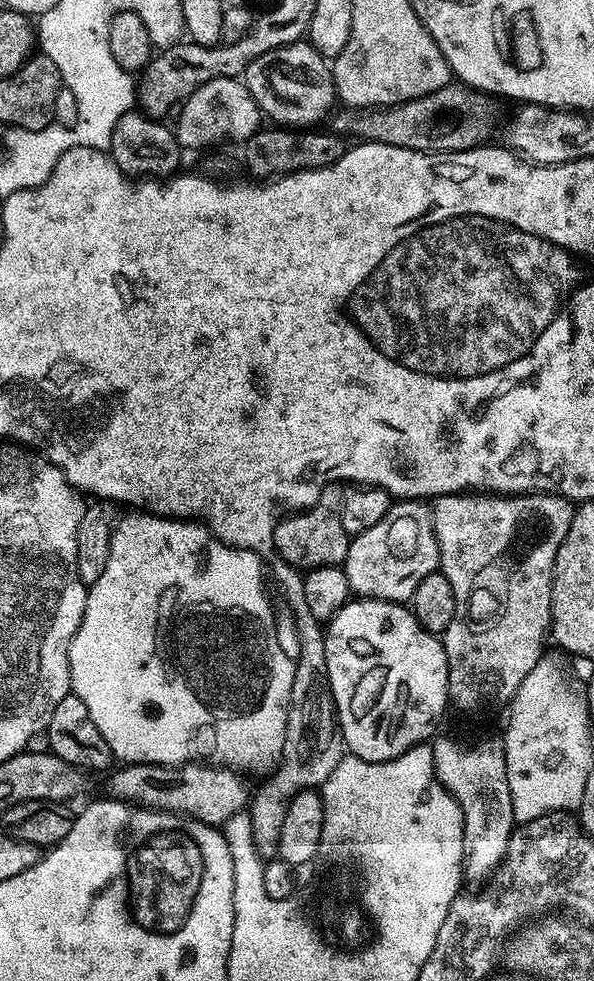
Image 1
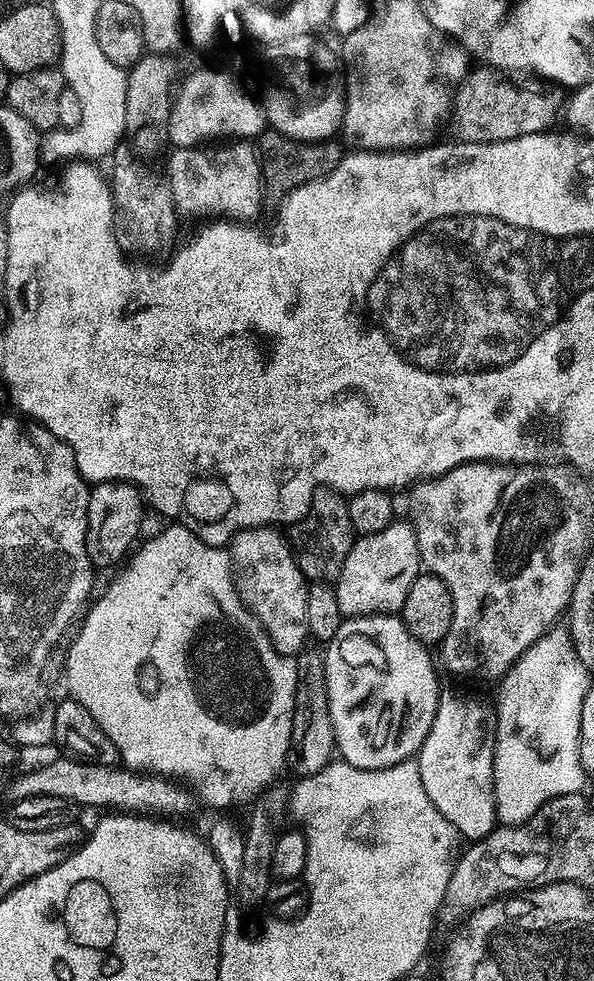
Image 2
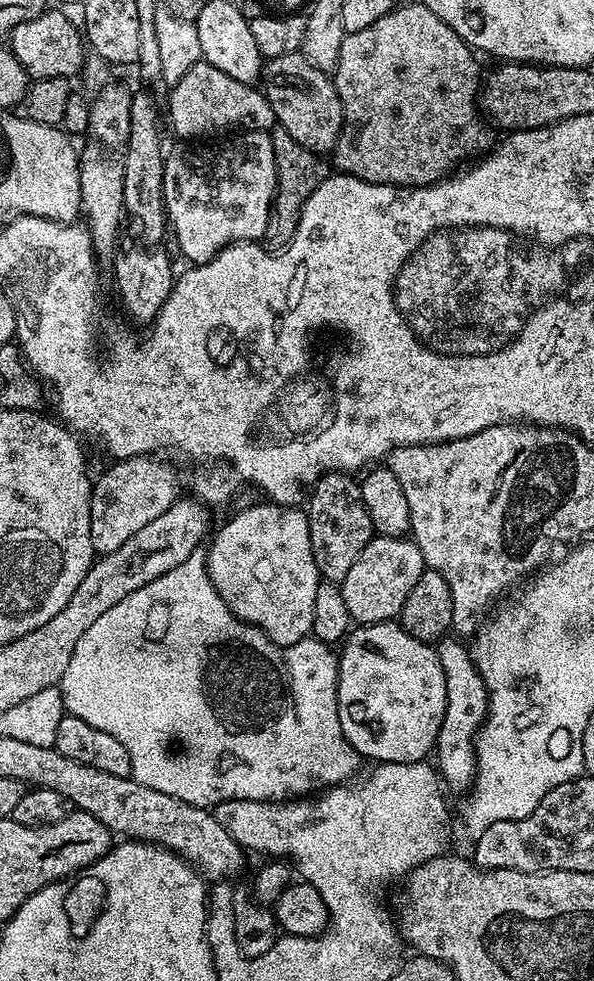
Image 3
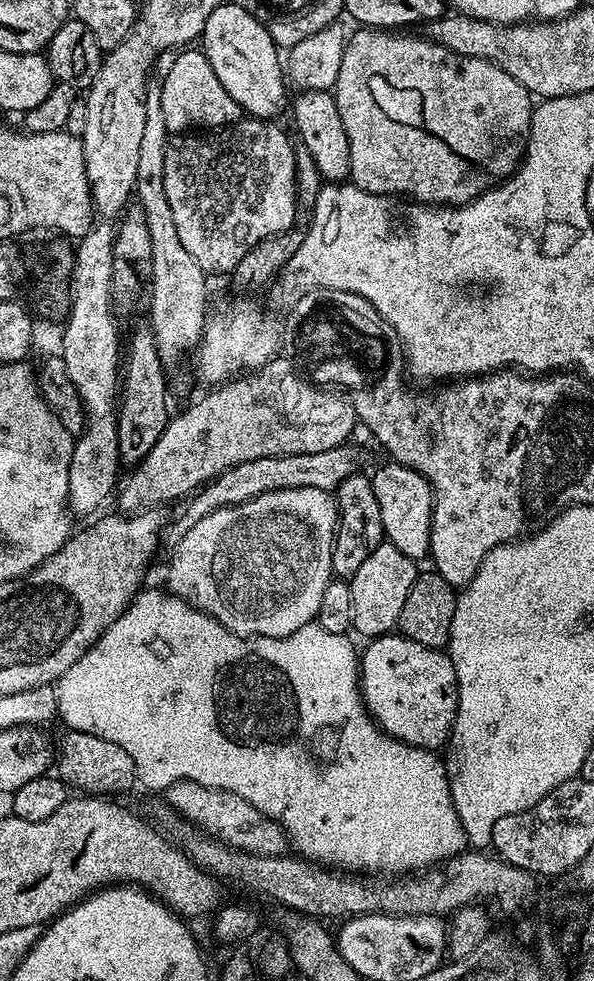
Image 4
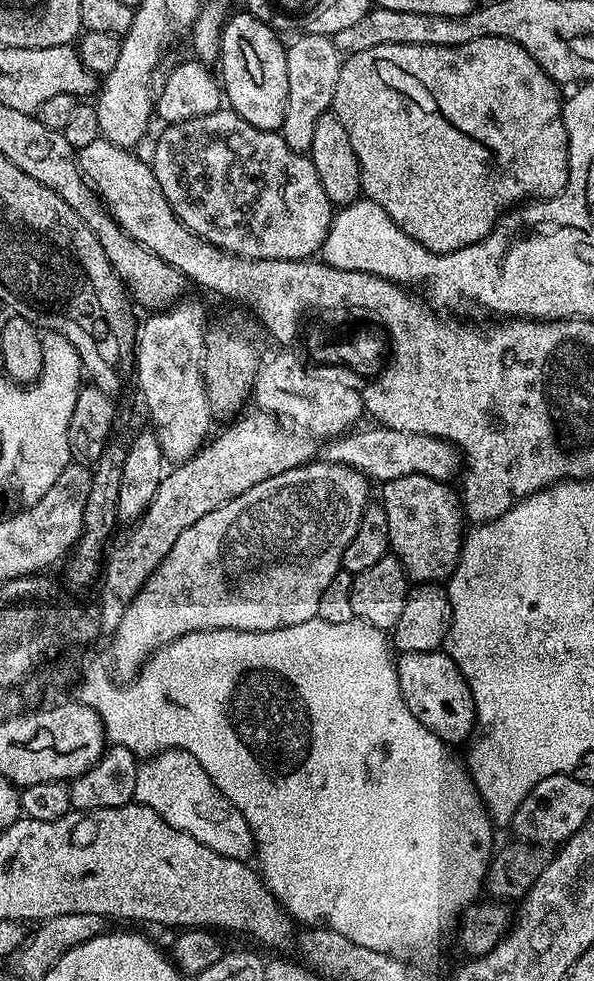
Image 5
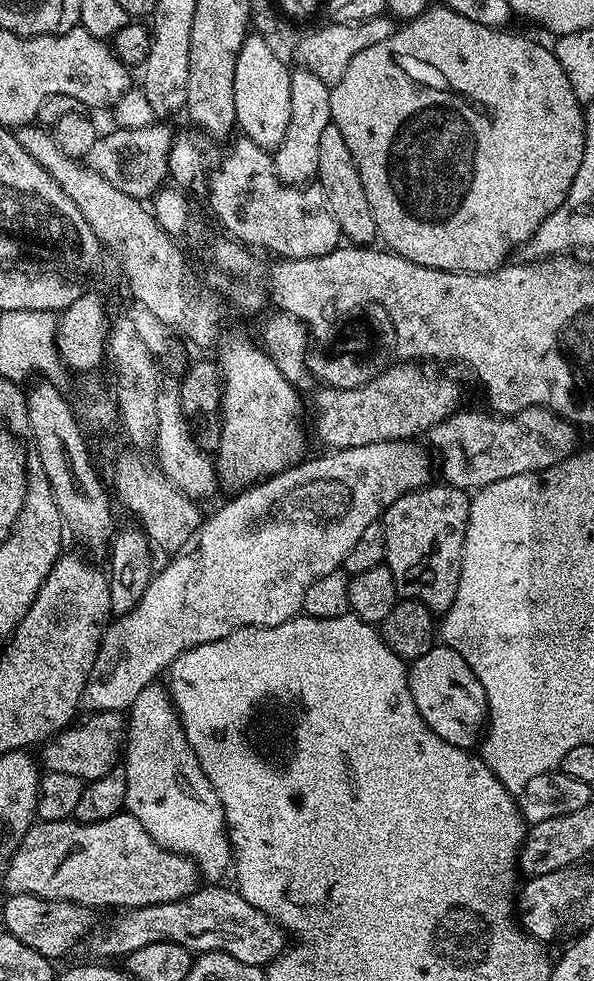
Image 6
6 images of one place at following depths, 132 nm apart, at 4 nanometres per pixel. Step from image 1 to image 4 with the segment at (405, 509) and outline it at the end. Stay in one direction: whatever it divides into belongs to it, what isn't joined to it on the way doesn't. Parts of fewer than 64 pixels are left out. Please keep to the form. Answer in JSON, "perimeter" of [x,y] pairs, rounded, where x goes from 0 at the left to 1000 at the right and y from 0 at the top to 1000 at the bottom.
{"perimeter":[[[648,552],[636,556],[630,565],[623,565],[623,569],[616,569],[616,573],[609,573],[609,577],[603,577],[603,581],[589,588],[598,647],[611,650],[655,647],[672,637],[677,617],[684,615],[684,606],[690,606],[690,597],[697,597],[702,586],[702,572],[684,569],[684,565],[660,555]]]}

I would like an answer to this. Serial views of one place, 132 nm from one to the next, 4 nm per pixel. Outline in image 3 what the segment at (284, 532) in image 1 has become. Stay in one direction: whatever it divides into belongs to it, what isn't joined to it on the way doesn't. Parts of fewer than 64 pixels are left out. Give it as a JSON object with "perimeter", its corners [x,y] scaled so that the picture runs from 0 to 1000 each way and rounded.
{"perimeter":[[[547,481],[525,494],[517,514],[522,561],[529,561],[529,573],[540,588],[552,593],[579,591],[582,585],[589,585],[589,577],[596,577],[603,565],[609,565],[630,545],[616,512],[609,512],[606,489],[584,481]]]}

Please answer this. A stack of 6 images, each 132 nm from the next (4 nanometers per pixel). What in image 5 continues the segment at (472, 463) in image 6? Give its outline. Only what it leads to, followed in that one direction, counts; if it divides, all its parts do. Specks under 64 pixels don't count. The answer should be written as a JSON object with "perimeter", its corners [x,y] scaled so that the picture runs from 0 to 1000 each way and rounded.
{"perimeter":[[[625,434],[614,440],[591,439],[564,445],[547,459],[544,468],[556,473],[574,473],[618,485],[621,490],[652,491],[663,487],[684,487],[684,483],[710,483],[732,489],[759,490],[759,485],[776,480],[778,465],[766,453],[741,449],[736,444],[690,442],[662,436]]]}

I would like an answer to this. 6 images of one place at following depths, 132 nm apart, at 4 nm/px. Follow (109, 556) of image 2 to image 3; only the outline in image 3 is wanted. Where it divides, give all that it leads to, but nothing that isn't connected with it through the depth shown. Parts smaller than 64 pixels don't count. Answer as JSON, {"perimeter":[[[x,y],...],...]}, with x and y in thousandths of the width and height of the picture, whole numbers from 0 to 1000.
{"perimeter":[[[251,463],[227,465],[217,469],[197,469],[184,472],[184,477],[168,486],[160,486],[152,512],[152,552],[157,564],[173,565],[199,561],[199,557],[205,557],[212,548],[226,548],[226,544],[232,544],[239,536],[259,532],[266,524],[279,524],[279,520],[286,520],[286,516],[305,505],[301,483],[279,470],[269,468],[276,467]]]}

